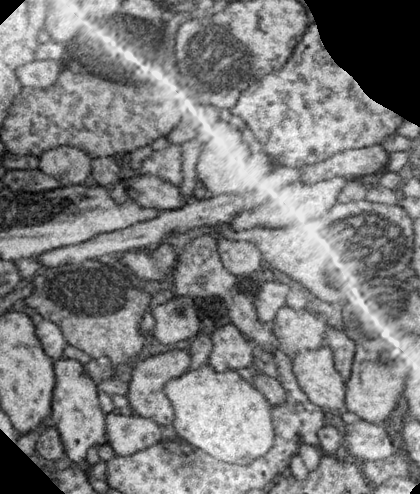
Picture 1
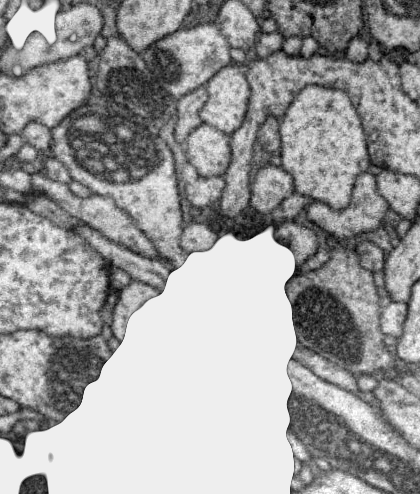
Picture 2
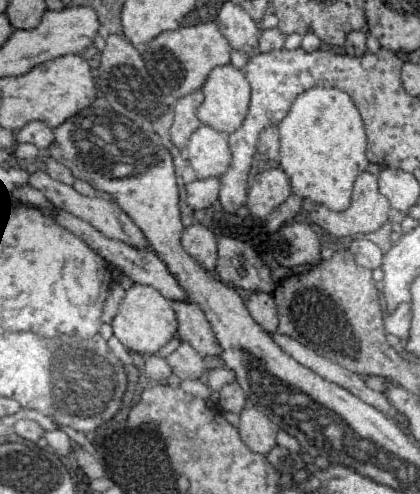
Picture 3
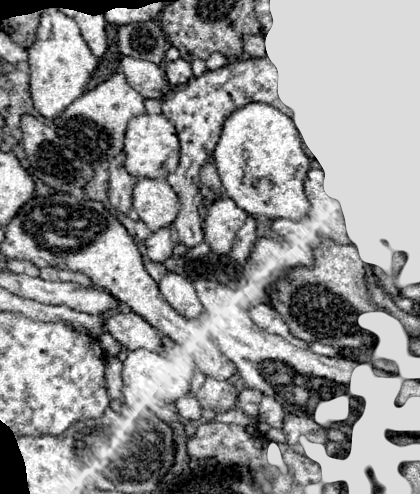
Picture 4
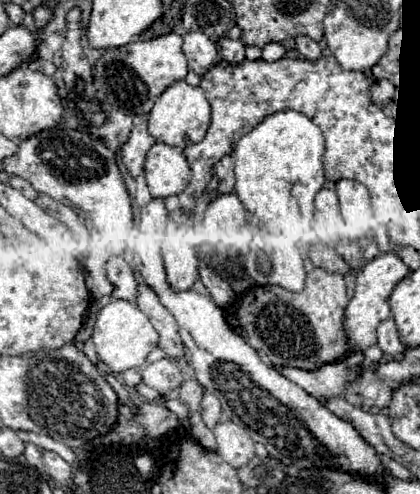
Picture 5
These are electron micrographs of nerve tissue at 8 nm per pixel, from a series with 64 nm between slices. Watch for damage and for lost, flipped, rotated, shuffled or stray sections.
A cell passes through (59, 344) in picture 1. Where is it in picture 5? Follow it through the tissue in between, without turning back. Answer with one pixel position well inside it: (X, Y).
(388, 336)

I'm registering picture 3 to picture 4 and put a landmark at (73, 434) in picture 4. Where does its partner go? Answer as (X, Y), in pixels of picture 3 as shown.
(56, 345)

